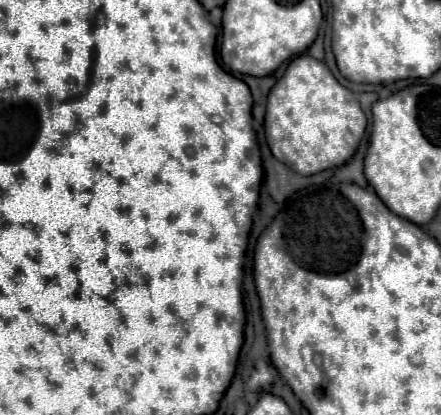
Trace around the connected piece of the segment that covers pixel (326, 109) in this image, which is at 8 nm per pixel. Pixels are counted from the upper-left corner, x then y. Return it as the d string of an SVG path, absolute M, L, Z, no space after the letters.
M311 55L295 57L267 95L267 143L271 153L299 175L315 175L349 161L365 133L365 125L367 119L357 97L333 77L323 61Z

